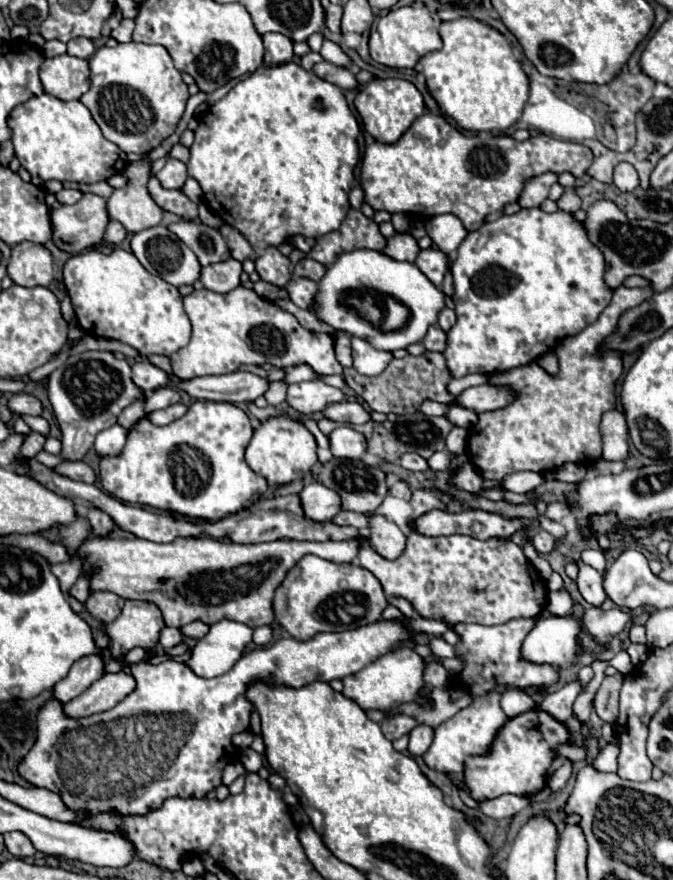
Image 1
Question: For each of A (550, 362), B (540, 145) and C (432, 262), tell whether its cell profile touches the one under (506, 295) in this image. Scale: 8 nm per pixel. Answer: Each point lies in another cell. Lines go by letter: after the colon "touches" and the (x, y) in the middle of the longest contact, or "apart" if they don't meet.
A: touches (543, 353)
B: touches (479, 227)
C: touches (451, 264)

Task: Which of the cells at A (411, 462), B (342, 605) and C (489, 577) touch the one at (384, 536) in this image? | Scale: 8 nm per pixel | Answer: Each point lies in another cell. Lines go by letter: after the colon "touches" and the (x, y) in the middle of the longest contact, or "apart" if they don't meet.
A: apart
B: apart
C: touches (385, 557)

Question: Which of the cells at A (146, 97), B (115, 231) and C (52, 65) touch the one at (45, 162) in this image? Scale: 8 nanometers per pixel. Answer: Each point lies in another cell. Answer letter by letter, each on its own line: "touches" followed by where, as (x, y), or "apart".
A: touches (100, 128)
B: apart
C: touches (61, 99)

